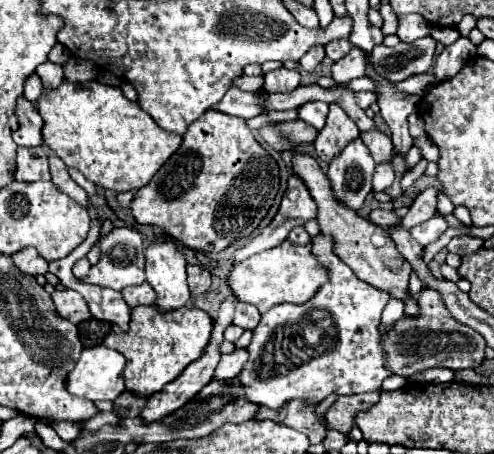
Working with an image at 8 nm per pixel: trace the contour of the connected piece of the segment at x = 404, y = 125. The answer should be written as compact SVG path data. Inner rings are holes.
M366 68L366 74L380 84L380 88L376 90L376 94L380 94L380 98L378 98L380 114L392 130L392 142L394 142L396 154L406 158L408 150L414 144L414 138L408 134L408 116L418 109L420 96L402 94L402 92L392 90L390 82L386 82L384 78L378 78L376 74L372 74L370 68Z

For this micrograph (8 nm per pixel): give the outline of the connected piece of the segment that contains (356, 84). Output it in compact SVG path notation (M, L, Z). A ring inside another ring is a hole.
M366 76L351 80L349 83L347 83L347 85L354 92L363 91L363 90L374 92L376 88L376 83L372 79Z

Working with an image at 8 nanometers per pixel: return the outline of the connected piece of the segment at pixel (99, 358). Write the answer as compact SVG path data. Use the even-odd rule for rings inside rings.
M104 346L86 348L68 374L68 390L74 396L88 400L116 400L124 392L124 366L126 358Z

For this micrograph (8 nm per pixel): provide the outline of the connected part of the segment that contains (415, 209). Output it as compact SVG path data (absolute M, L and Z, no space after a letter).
M428 186L420 198L414 200L414 204L410 206L408 214L404 218L400 218L400 222L396 226L390 226L388 230L412 230L412 226L416 224L422 224L424 220L430 220L434 214L436 214L436 188L434 186Z

